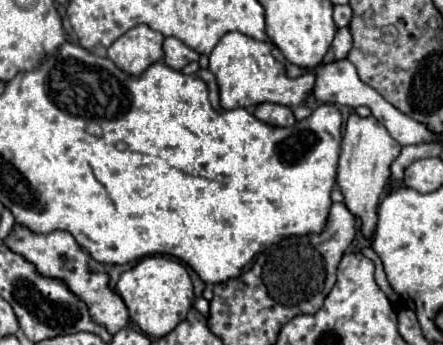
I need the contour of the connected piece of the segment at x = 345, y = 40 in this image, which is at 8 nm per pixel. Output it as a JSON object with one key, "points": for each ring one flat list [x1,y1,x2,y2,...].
{"points":[[340,28,328,54,324,56,324,60,320,64,330,64,330,60,344,60,348,56,352,48,352,36,350,36,350,30,348,28]]}

